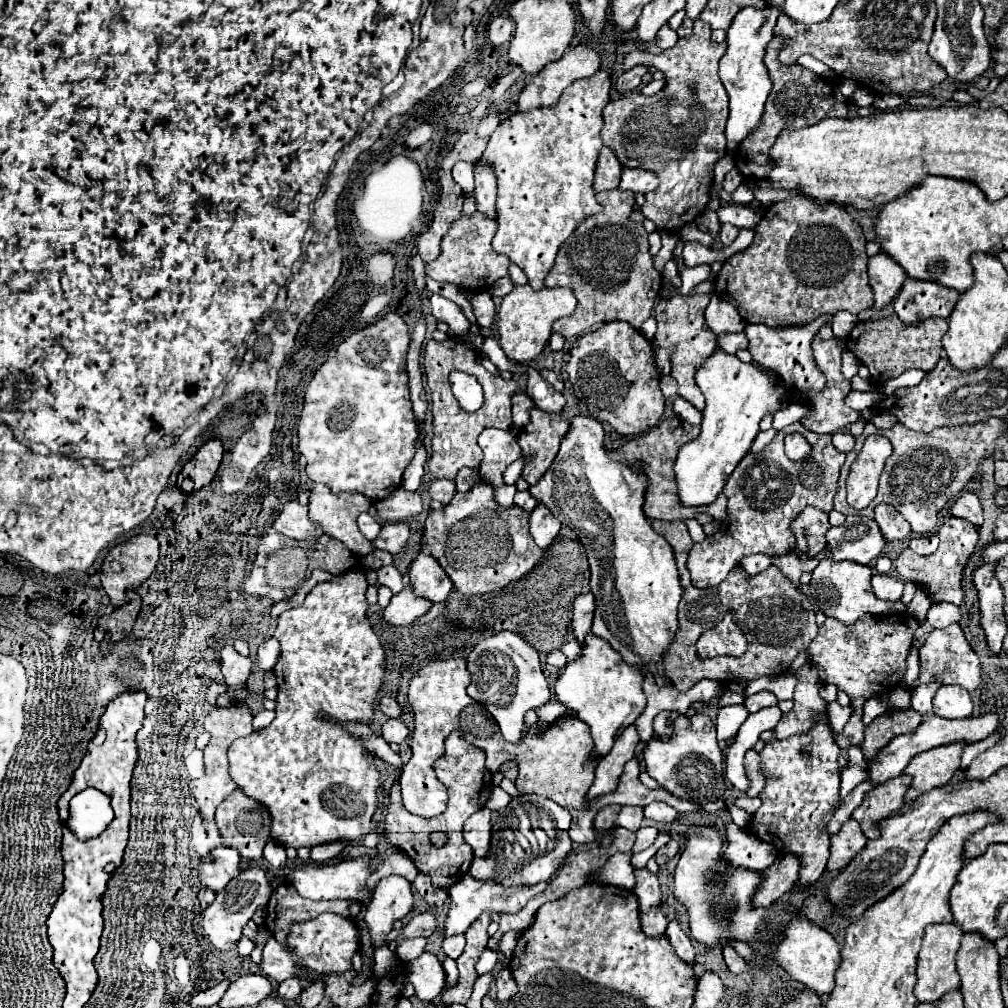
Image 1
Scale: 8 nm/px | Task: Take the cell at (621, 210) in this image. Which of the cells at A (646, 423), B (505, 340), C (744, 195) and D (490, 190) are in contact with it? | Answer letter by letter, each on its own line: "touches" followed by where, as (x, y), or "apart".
A: touches (610, 321)
B: touches (572, 311)
C: apart
D: apart

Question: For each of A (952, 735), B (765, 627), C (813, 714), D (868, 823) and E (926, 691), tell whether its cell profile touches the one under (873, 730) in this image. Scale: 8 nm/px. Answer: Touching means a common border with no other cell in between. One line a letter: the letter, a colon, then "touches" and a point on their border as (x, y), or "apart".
A: touches (895, 736)
B: apart
C: apart
D: apart
E: touches (917, 712)

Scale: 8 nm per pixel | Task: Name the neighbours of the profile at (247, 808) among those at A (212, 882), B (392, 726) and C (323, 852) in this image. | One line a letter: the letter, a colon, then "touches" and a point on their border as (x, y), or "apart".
A: touches (236, 850)
B: apart
C: apart

